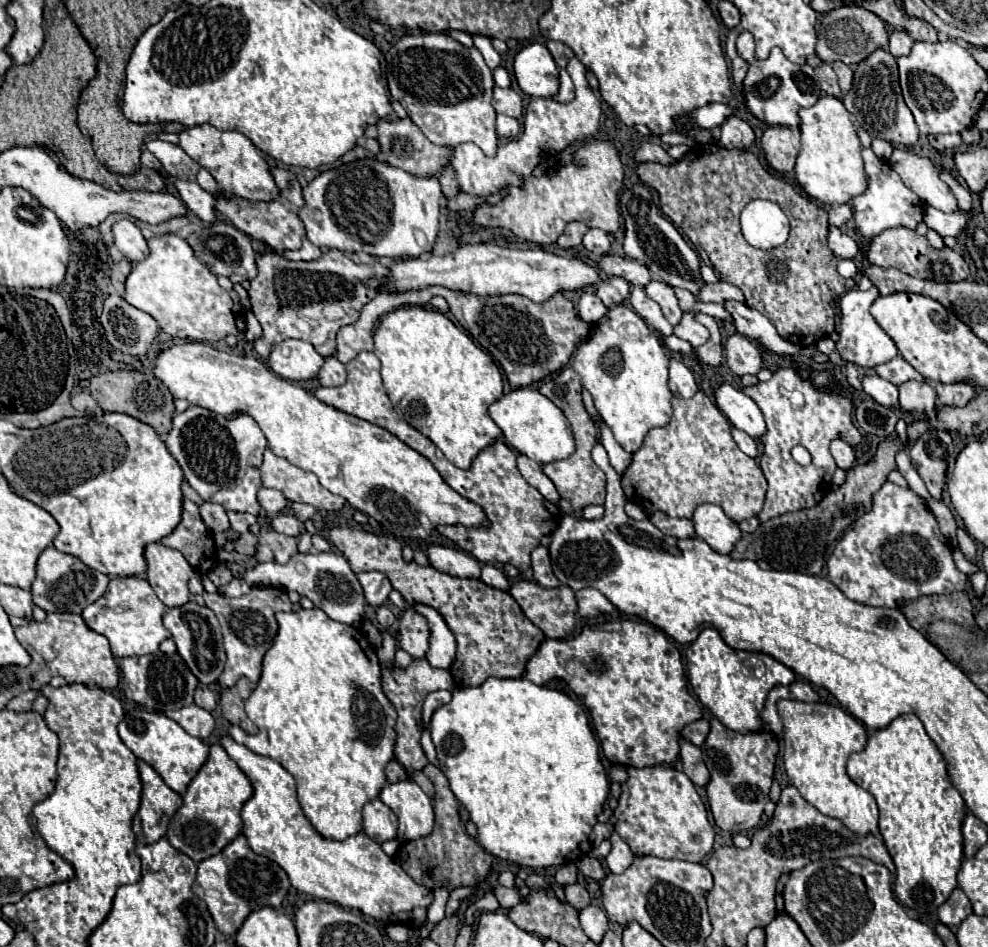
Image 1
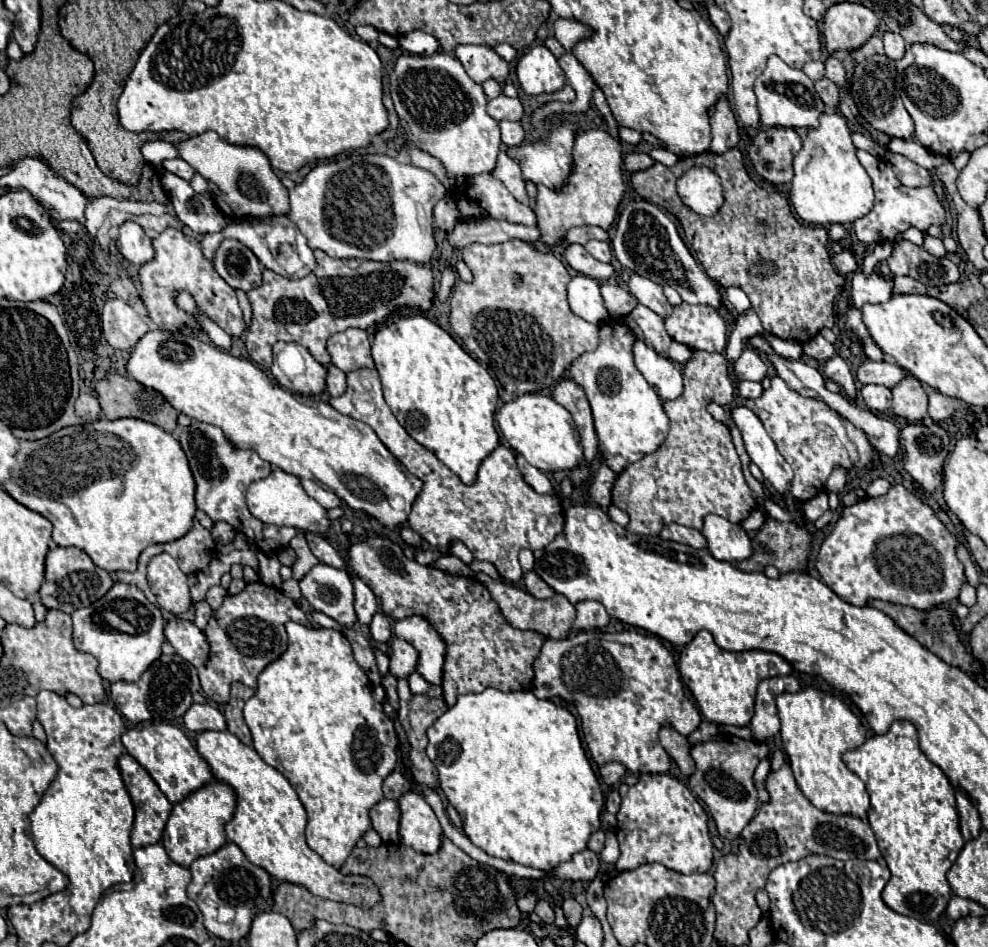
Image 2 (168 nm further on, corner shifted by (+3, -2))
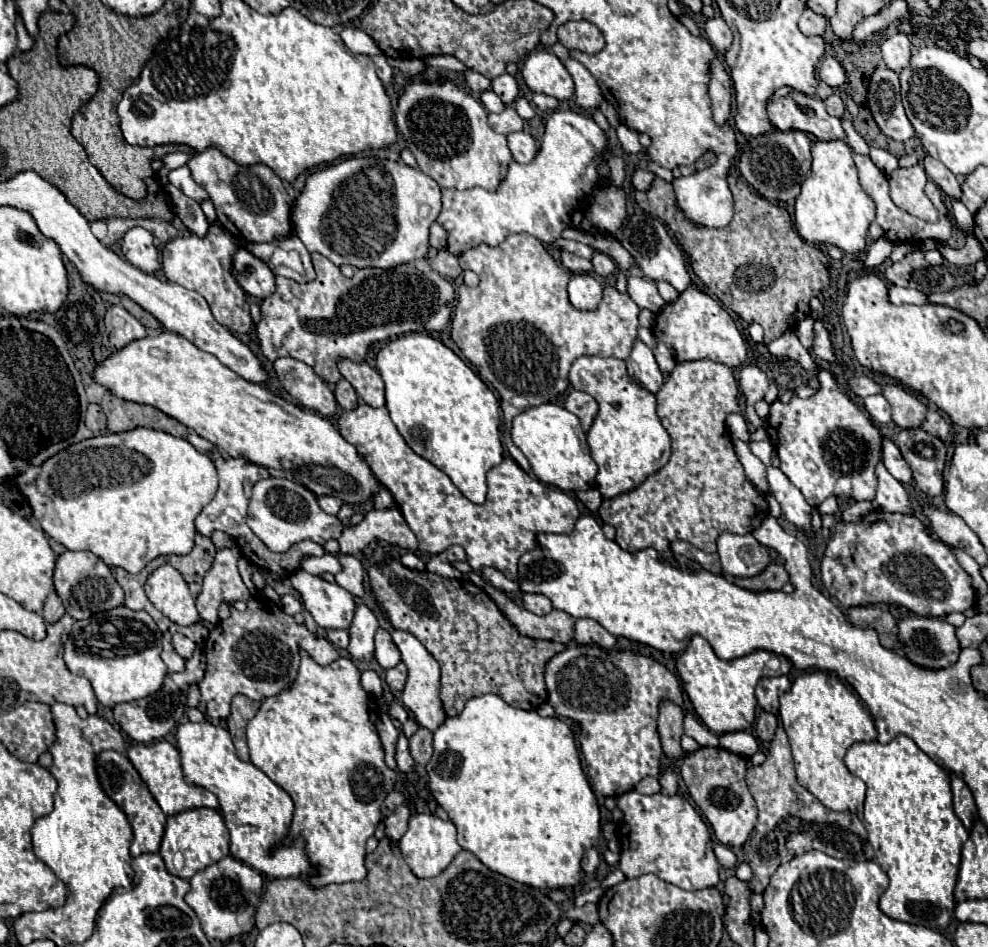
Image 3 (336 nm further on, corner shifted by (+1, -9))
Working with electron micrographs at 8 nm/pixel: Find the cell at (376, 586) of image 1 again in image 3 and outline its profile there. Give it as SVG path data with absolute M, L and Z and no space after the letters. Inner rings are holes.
M357 604L355 610L355 618L349 626L349 656L353 660L361 660L361 662L371 662L375 658L375 648L373 648L373 636L379 628L379 622L375 618L375 614L363 604Z

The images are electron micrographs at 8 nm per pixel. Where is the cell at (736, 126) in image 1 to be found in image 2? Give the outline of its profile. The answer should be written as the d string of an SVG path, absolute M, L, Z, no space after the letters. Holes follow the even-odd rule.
M719 99L715 105L715 113L711 117L711 131L713 131L713 153L725 153L739 141L739 125L735 121L733 111L729 109L727 99Z

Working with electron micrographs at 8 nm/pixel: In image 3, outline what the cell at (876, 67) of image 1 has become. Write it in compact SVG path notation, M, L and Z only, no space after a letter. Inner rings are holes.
M877 66L869 82L869 110L879 124L881 132L893 140L905 142L915 136L911 122L905 116L901 94L899 94L899 74L887 66Z

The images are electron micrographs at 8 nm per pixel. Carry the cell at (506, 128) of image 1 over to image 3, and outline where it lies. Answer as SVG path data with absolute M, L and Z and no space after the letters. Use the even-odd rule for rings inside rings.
M513 132L513 134L507 136L507 140L509 140L509 148L511 148L511 154L513 154L515 162L527 164L527 162L531 162L535 158L537 146L535 146L535 140L531 138L531 134Z

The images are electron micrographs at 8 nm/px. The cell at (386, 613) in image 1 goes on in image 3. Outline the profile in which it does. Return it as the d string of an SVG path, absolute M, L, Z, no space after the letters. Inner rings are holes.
M383 628L377 630L375 634L375 658L381 664L383 670L395 668L401 662L399 648L395 648L395 642L391 640L391 634Z

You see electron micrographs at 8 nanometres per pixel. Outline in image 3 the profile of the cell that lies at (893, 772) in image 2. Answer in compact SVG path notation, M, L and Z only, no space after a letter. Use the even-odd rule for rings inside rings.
M903 734L889 744L877 740L853 744L847 750L845 766L867 786L863 814L867 840L875 850L875 862L889 876L889 888L879 900L881 912L909 924L947 928L955 910L953 888L961 848L969 838L967 828L953 812L947 772Z

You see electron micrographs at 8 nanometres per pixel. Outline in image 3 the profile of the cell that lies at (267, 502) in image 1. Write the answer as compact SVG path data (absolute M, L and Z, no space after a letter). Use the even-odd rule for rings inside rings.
M267 478L267 480L259 480L253 486L247 526L271 552L287 552L293 544L299 544L303 540L325 544L331 538L337 540L343 530L343 524L337 516L325 514L319 508L317 498L311 490L285 478Z

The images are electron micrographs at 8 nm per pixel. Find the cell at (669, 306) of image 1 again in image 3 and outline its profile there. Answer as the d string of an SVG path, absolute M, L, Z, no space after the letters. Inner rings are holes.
M629 276L627 278L627 294L633 298L633 302L639 308L651 310L653 314L657 314L665 306L665 300L661 298L655 282L641 278L641 276Z

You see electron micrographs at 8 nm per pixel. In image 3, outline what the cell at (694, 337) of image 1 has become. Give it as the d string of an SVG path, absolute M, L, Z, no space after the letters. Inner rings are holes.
M691 284L687 292L681 292L677 300L663 306L663 310L655 316L653 330L671 348L671 354L675 356L677 362L709 358L713 362L721 362L735 370L739 370L747 362L747 344L741 332L737 330L733 318L727 314L727 310L717 300L701 292L699 286L695 284Z

